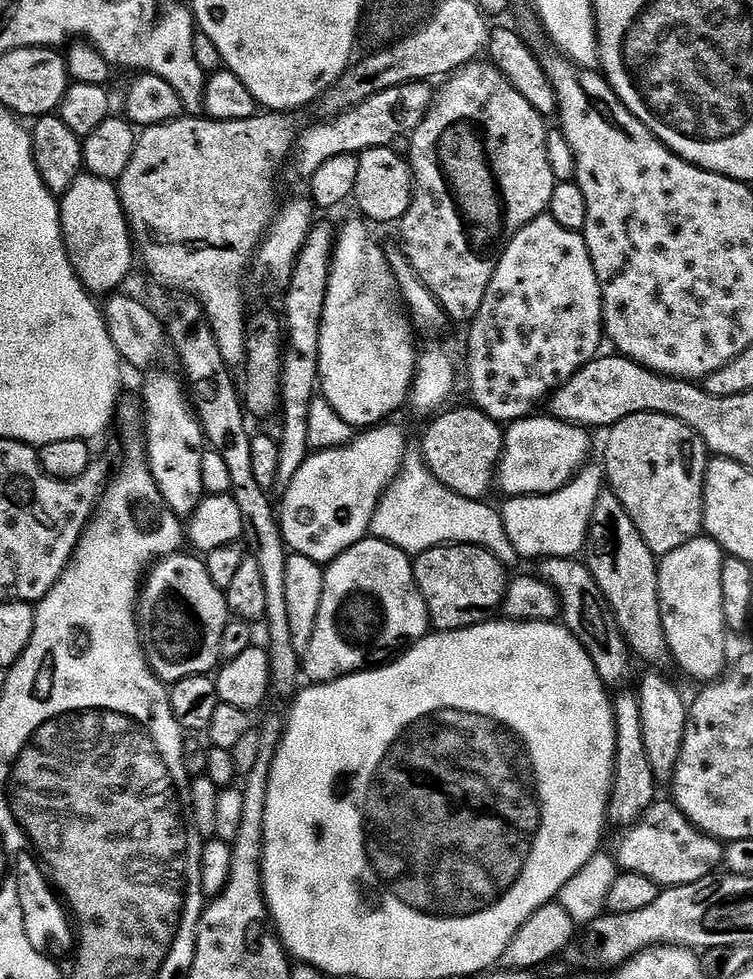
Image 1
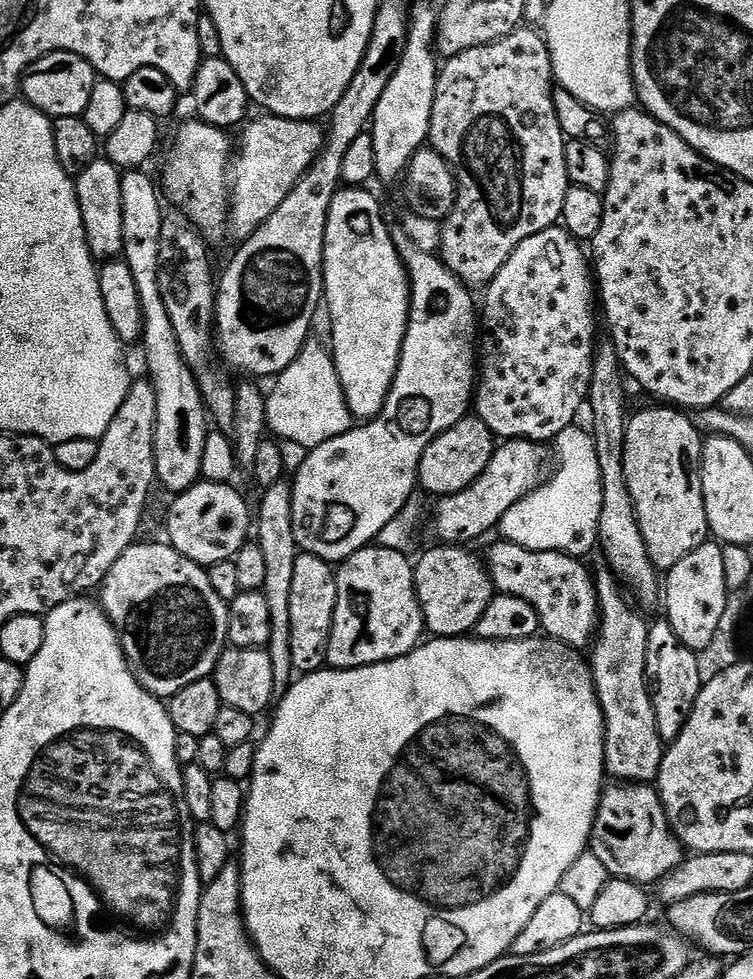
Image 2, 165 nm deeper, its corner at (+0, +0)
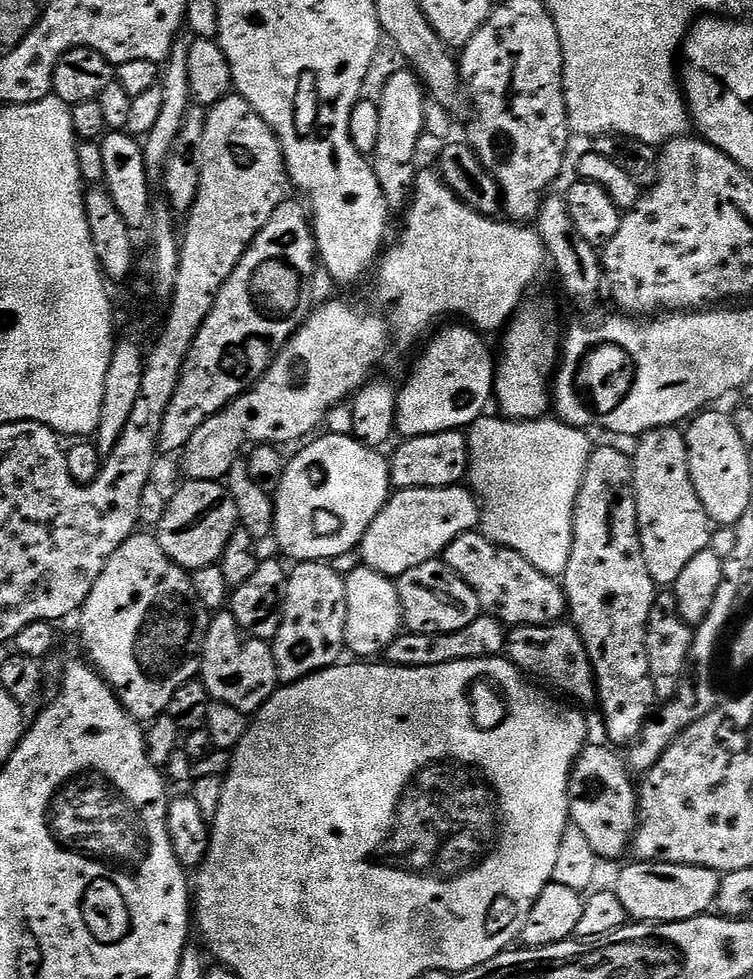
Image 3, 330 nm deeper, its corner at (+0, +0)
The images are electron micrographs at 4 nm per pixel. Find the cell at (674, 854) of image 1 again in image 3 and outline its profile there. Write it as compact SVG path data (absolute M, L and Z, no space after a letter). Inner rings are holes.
M585 747L579 760L572 767L568 786L570 820L594 846L601 861L616 860L624 851L633 847L640 818L640 797L637 785L632 785L633 773L626 767L626 760L611 747Z

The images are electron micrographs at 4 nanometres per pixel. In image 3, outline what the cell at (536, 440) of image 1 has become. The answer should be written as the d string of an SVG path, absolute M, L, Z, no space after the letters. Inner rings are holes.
M402 488L393 491L359 542L358 553L364 559L361 560L363 567L399 578L406 574L406 570L422 566L422 562L443 557L454 538L477 531L482 524L482 504L475 491L465 488Z

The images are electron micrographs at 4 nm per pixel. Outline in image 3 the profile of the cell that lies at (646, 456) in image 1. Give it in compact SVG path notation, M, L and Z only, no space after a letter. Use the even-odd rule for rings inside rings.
M679 427L653 428L635 441L632 473L638 506L638 530L646 570L657 586L675 585L690 558L709 551L714 525L690 478L688 442Z

